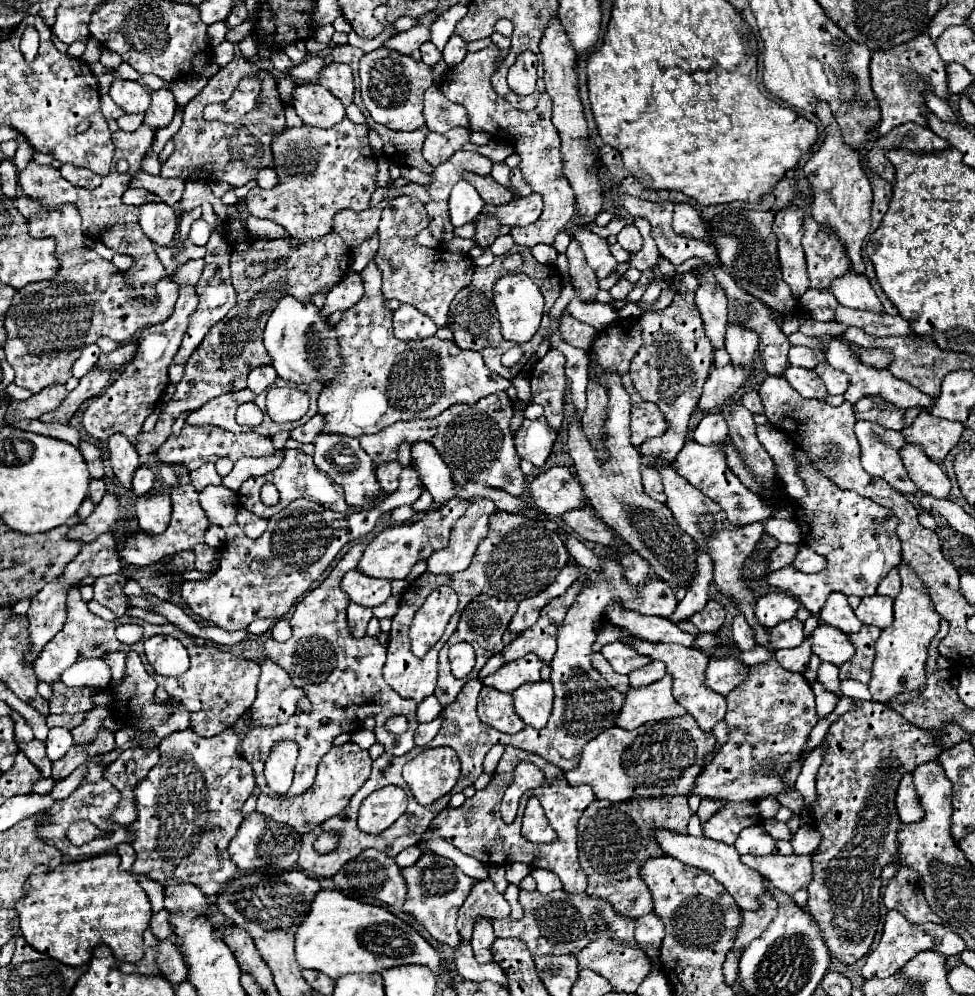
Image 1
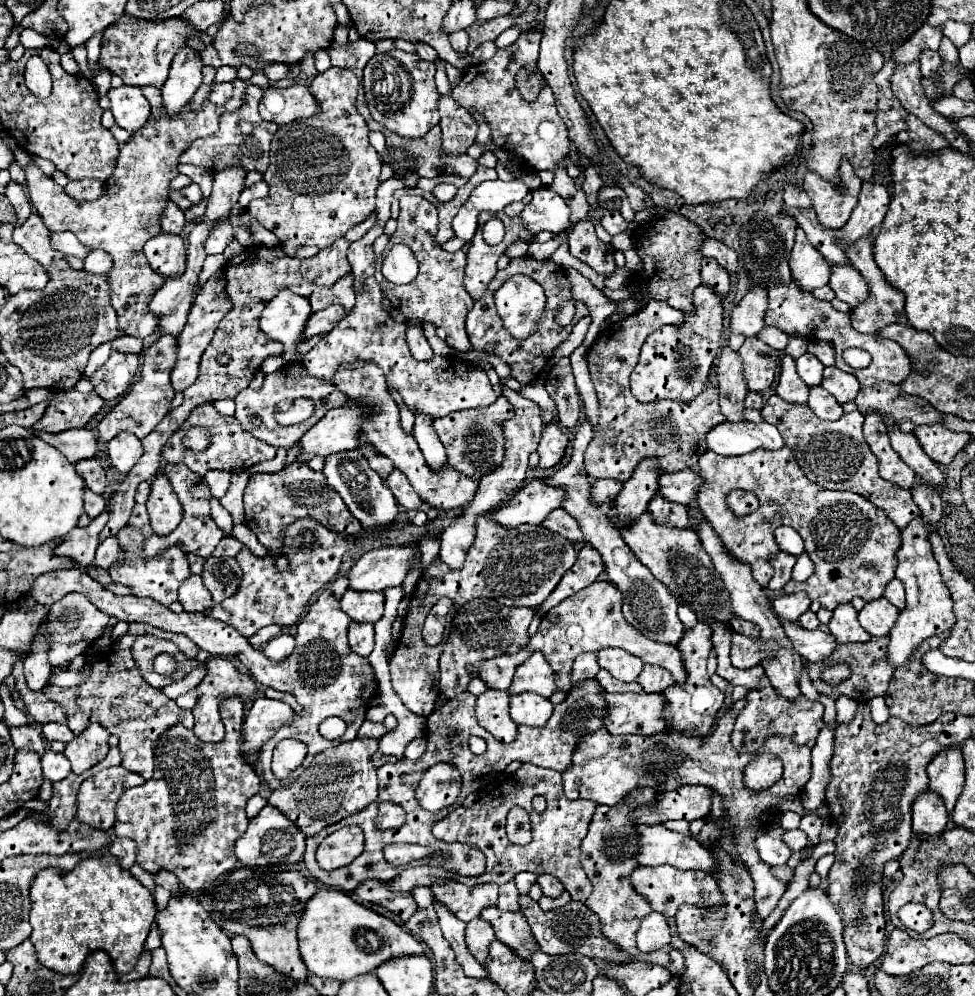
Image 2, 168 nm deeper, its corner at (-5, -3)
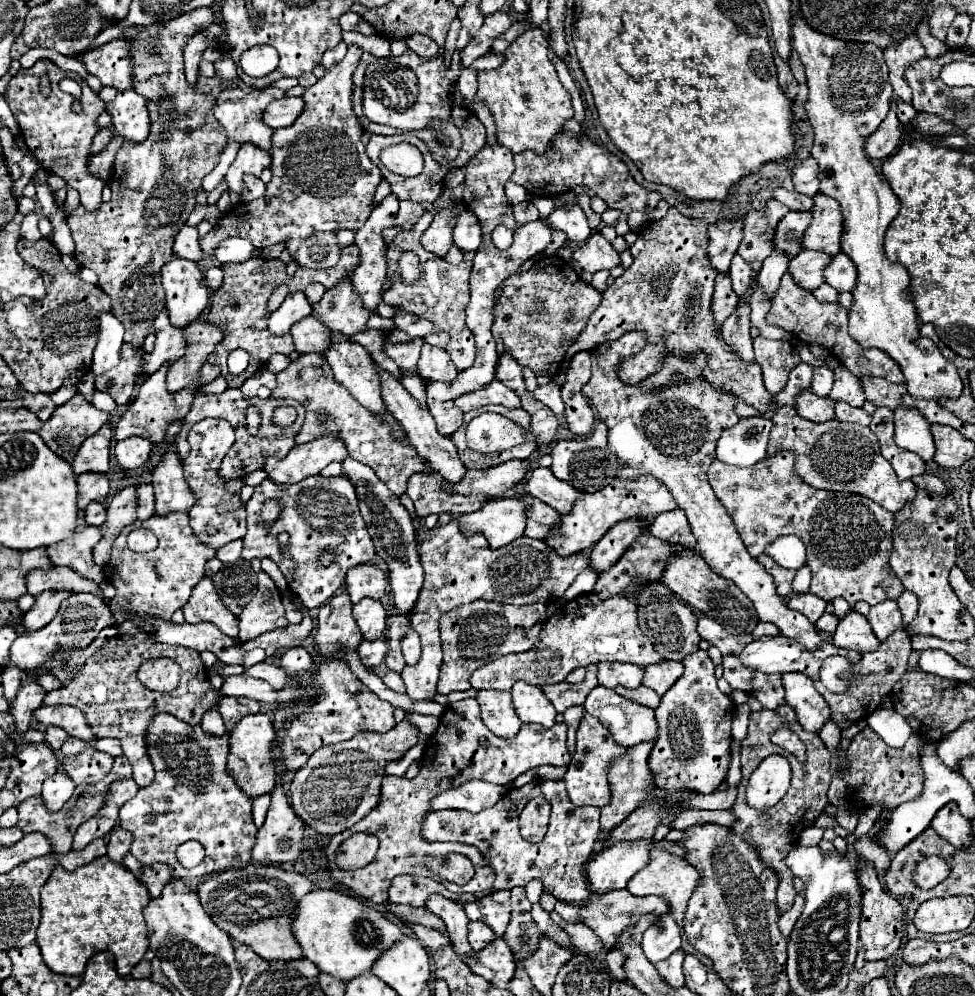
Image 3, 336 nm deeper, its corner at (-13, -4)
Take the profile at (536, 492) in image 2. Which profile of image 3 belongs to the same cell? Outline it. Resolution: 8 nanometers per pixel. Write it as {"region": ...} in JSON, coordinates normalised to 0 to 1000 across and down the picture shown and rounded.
{"region":[[[505,502],[484,516],[474,516],[470,520],[472,532],[478,538],[494,536],[505,552],[515,550],[535,538],[539,528],[539,512],[535,512],[535,502]]]}

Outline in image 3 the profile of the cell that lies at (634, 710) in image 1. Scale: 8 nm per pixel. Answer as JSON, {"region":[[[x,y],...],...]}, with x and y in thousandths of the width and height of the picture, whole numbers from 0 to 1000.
{"region":[[[611,689],[601,705],[599,705],[599,713],[607,719],[613,719],[615,725],[624,731],[624,735],[628,737],[630,745],[636,749],[652,749],[661,743],[673,741],[675,739],[675,729],[673,729],[673,721],[671,721],[671,713],[663,713],[663,709],[654,709],[650,705],[644,705],[642,701],[634,699],[630,693],[622,693],[619,689]]]}

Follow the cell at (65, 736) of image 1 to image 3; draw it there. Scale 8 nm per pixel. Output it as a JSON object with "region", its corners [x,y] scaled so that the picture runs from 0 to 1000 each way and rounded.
{"region":[[[57,775],[55,779],[51,779],[43,789],[43,803],[47,807],[47,813],[49,815],[64,813],[64,809],[74,801],[76,791],[78,791],[76,785],[72,785],[72,781],[68,781],[66,775]]]}

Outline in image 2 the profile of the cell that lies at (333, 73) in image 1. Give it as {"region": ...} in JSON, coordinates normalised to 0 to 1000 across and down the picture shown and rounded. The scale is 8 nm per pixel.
{"region":[[[338,67],[320,79],[318,91],[326,97],[326,117],[318,117],[318,121],[302,121],[285,130],[277,150],[277,168],[271,174],[271,180],[277,186],[277,194],[273,200],[256,202],[248,220],[248,224],[252,226],[256,224],[256,218],[265,220],[273,230],[277,230],[287,240],[295,256],[302,256],[306,246],[322,246],[334,250],[345,240],[353,238],[357,230],[371,224],[386,210],[386,188],[390,184],[388,178],[392,160],[379,146],[379,130],[365,109],[365,75],[359,69]]]}

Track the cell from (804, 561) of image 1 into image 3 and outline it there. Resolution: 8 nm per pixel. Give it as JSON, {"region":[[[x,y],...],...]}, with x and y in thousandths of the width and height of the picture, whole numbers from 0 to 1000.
{"region":[[[823,568],[823,570],[816,574],[816,580],[814,580],[814,584],[812,584],[812,592],[814,592],[816,596],[825,596],[825,594],[829,594],[829,590],[831,590],[831,572],[829,572],[827,568]]]}

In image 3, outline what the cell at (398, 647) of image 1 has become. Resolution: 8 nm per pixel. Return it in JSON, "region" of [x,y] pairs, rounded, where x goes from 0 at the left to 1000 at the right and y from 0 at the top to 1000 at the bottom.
{"region":[[[464,522],[457,528],[449,526],[435,536],[431,544],[431,562],[437,580],[427,604],[427,612],[421,614],[421,622],[425,633],[433,641],[433,661],[429,667],[416,669],[412,675],[412,683],[423,703],[437,703],[447,697],[447,685],[453,665],[449,622],[453,616],[457,616],[457,612],[464,612],[472,606],[482,606],[492,600],[527,608],[550,604],[566,606],[568,602],[578,598],[578,594],[597,574],[597,570],[603,570],[605,566],[605,562],[599,556],[572,560],[572,556],[562,552],[560,544],[546,542],[539,538],[527,542],[515,552],[503,552],[501,544],[492,536],[478,540],[470,532],[468,522]]]}

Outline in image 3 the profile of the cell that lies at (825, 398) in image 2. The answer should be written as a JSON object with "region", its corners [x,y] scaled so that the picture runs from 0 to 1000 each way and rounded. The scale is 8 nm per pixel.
{"region":[[[857,404],[857,420],[864,424],[880,424],[884,428],[890,428],[894,422],[894,418],[888,416],[884,410],[874,410],[866,404]]]}

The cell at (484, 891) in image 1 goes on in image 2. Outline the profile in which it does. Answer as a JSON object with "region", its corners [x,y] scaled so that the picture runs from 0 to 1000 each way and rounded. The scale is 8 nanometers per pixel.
{"region":[[[503,909],[492,915],[492,923],[507,931],[511,945],[529,953],[535,963],[544,963],[544,953],[550,953],[550,949],[544,941],[544,931],[533,915],[513,915],[509,909]]]}

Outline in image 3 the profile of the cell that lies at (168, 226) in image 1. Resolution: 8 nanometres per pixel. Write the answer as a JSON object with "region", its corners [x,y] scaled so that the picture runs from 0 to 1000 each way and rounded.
{"region":[[[178,257],[166,269],[166,285],[170,291],[170,311],[174,325],[191,329],[213,307],[213,289],[203,267],[195,261]]]}

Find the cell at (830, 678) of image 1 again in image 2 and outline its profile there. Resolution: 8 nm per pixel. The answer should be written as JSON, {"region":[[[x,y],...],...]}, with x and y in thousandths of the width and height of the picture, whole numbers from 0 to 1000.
{"region":[[[862,698],[862,700],[857,702],[857,724],[859,724],[859,726],[864,726],[864,724],[874,724],[874,720],[876,720],[876,716],[878,716],[878,708],[880,708],[880,706],[878,706],[876,702]]]}

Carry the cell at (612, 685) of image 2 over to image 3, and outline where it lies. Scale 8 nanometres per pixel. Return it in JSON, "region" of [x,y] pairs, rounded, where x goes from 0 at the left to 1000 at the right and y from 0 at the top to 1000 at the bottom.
{"region":[[[636,689],[632,695],[640,701],[644,701],[644,703],[648,703],[652,707],[658,707],[658,709],[665,709],[665,711],[675,711],[675,707],[677,707],[677,699],[663,689],[654,689],[650,693],[642,693],[642,691]]]}

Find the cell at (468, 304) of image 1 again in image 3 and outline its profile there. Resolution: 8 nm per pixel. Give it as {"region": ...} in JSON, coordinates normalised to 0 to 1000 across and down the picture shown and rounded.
{"region":[[[558,257],[552,261],[552,265],[546,271],[527,275],[517,283],[517,293],[507,309],[509,323],[507,323],[505,335],[507,339],[513,337],[517,341],[519,351],[531,361],[533,367],[542,367],[552,376],[552,386],[556,388],[566,384],[568,376],[574,369],[574,363],[578,361],[578,355],[585,343],[589,343],[589,339],[593,339],[593,335],[599,331],[605,315],[615,307],[615,301],[617,301],[617,295],[605,285],[597,283],[583,263],[576,263],[576,259],[572,257]]]}

